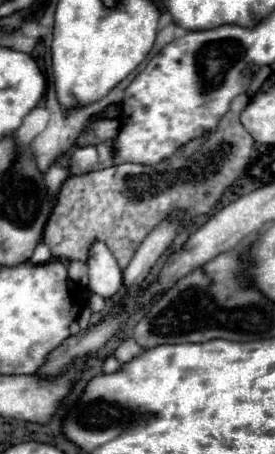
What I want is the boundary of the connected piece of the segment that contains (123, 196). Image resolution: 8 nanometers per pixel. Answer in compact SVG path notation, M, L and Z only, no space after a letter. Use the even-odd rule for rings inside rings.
M247 94L237 96L215 134L191 140L179 148L173 158L163 160L163 164L119 164L85 176L67 178L47 220L47 246L51 248L51 254L59 260L85 262L89 246L95 240L101 240L109 246L115 260L125 270L137 250L137 244L143 242L143 238L171 210L181 208L189 218L207 214L217 204L221 194L243 174L249 162L253 138L239 120L247 102Z

